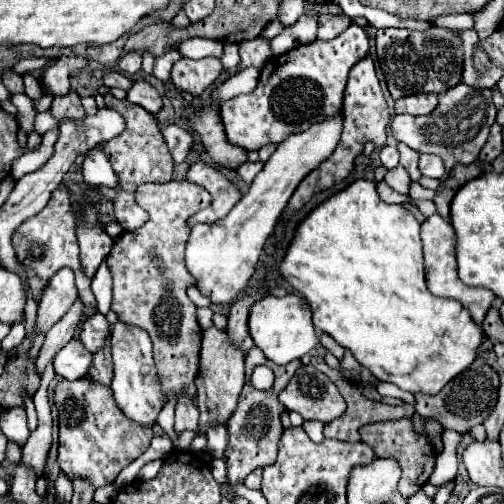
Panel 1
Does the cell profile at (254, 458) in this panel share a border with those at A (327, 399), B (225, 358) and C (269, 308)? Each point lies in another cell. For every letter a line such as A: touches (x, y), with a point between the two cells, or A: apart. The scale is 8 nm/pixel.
A: touches (283, 388)
B: touches (241, 389)
C: touches (272, 360)

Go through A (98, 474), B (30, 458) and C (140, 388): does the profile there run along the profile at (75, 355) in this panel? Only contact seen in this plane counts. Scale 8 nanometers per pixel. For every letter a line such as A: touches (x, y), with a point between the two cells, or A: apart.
A: touches (75, 379)
B: touches (53, 368)
C: apart

